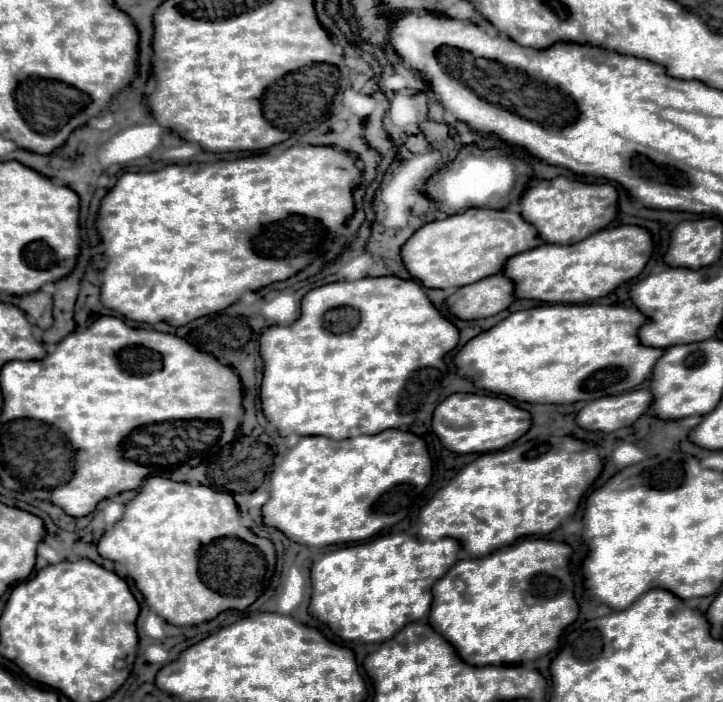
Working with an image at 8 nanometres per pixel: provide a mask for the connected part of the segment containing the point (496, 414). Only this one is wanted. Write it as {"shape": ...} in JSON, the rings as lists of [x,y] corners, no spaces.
{"shape":[[[455,393],[433,411],[431,429],[441,445],[453,453],[489,453],[515,443],[531,427],[531,415],[501,397]]]}

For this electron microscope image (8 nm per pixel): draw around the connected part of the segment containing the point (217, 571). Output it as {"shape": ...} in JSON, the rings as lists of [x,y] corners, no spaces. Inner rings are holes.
{"shape":[[[149,477],[143,485],[143,489],[139,491],[139,495],[135,499],[131,499],[129,503],[125,503],[125,513],[123,517],[113,525],[113,529],[107,529],[103,533],[103,537],[99,539],[99,555],[105,557],[105,559],[111,559],[111,561],[117,561],[117,563],[123,563],[129,571],[129,577],[135,581],[137,589],[143,593],[145,597],[145,603],[149,605],[149,609],[157,615],[161,615],[167,623],[171,625],[179,625],[179,627],[185,627],[185,625],[197,625],[197,623],[203,623],[203,621],[209,621],[213,617],[217,617],[221,611],[225,609],[245,609],[249,607],[259,595],[261,591],[265,589],[267,581],[271,579],[273,575],[273,565],[275,565],[275,549],[273,549],[273,543],[263,539],[263,537],[257,537],[253,535],[243,523],[241,523],[241,515],[239,515],[239,509],[233,501],[233,497],[229,493],[223,493],[223,491],[215,491],[211,487],[205,487],[205,485],[191,485],[191,483],[177,483],[177,481],[171,481],[171,479],[165,479],[165,477]]]}

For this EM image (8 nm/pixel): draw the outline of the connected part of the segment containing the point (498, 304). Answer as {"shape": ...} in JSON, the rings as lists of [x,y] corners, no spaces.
{"shape":[[[495,273],[477,283],[459,287],[455,293],[447,295],[445,303],[449,313],[457,319],[483,319],[507,309],[515,299],[513,291],[515,285],[505,275]]]}

